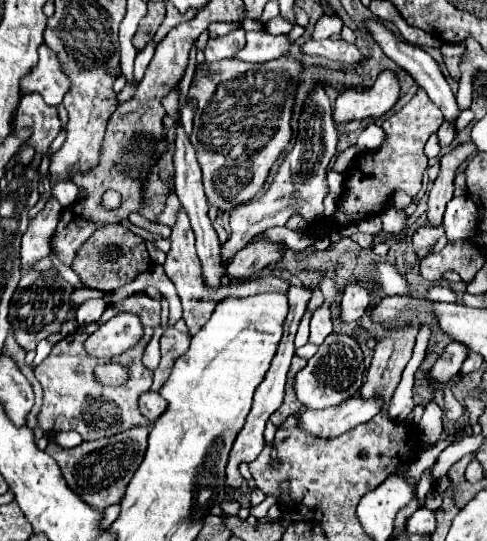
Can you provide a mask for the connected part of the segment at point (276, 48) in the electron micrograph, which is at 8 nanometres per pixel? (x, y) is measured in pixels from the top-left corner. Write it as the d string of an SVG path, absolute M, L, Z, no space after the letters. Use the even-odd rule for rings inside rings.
M266 30L264 32L247 32L246 46L242 52L238 52L238 60L252 62L252 64L262 64L274 58L280 58L286 54L290 48L286 36L272 36Z

